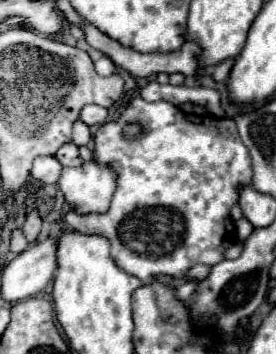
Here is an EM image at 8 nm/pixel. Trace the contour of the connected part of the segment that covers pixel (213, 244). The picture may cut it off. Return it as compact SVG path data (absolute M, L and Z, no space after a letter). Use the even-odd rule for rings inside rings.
M141 96L133 98L123 110L119 120L101 124L97 138L93 136L93 156L101 164L111 164L119 178L111 206L103 214L77 214L73 208L65 214L65 224L77 228L83 234L103 234L111 240L111 256L115 264L127 274L147 280L151 276L183 278L195 264L219 264L223 252L235 244L235 224L231 208L239 200L239 186L251 184L251 156L247 146L239 140L237 126L231 118L217 118L205 114L183 112L167 102L145 102ZM127 122L139 122L143 134L135 140L123 138L123 126Z

